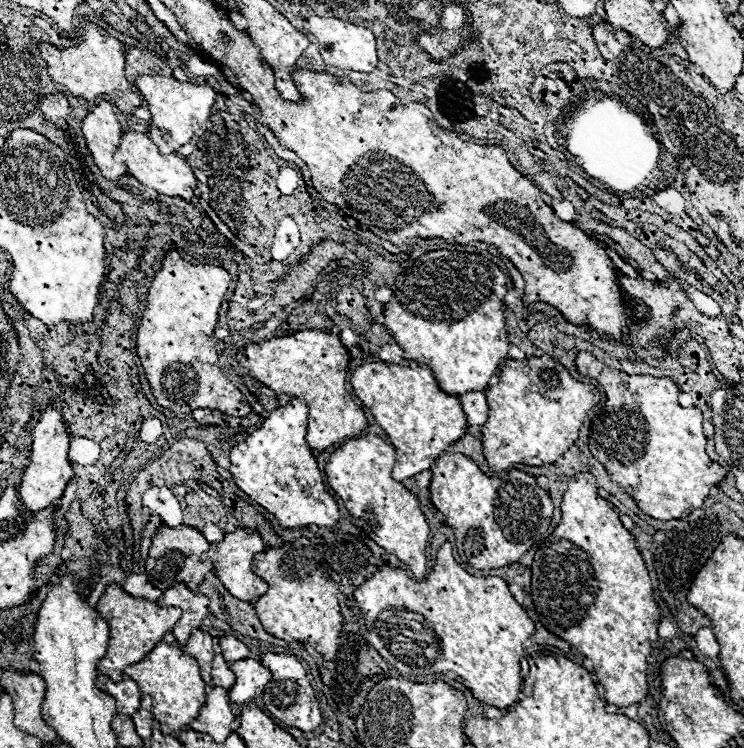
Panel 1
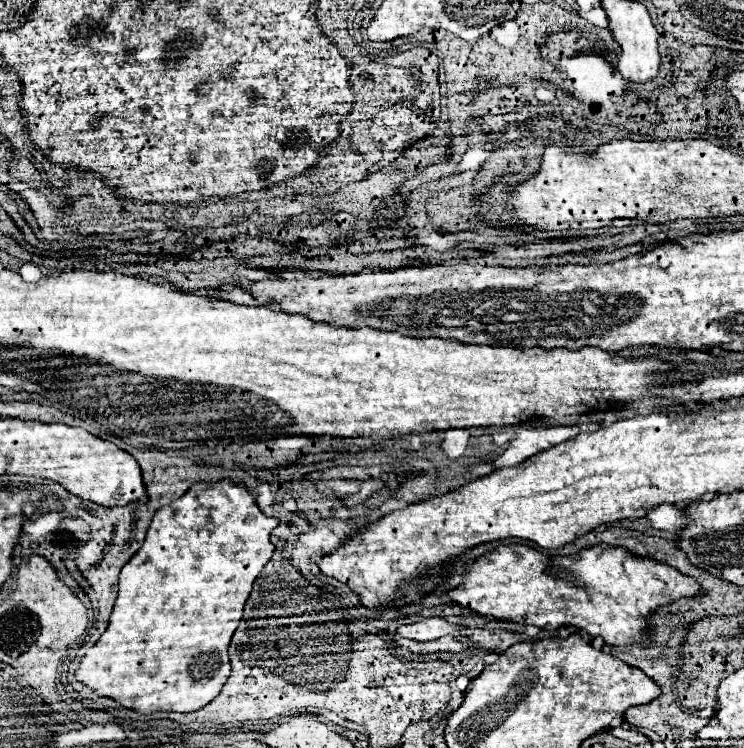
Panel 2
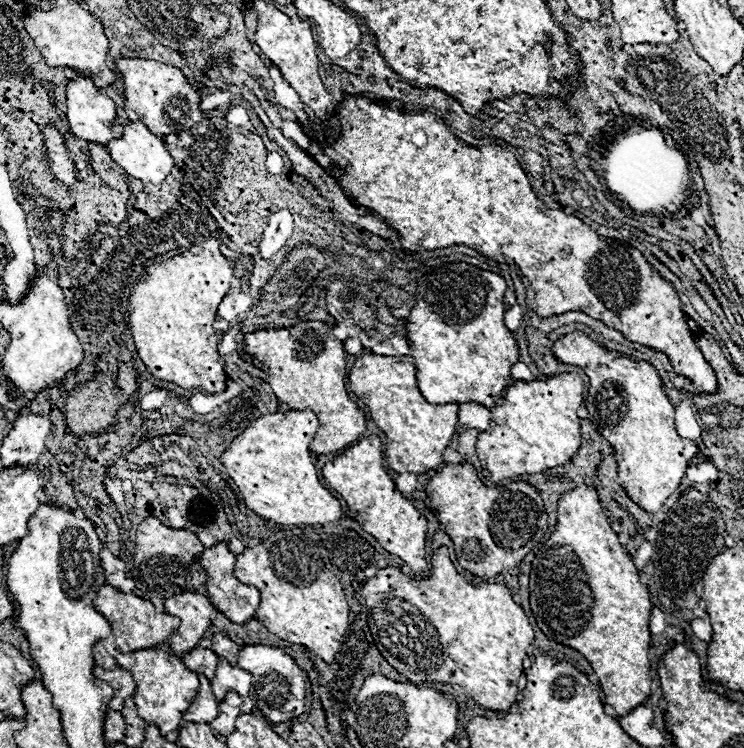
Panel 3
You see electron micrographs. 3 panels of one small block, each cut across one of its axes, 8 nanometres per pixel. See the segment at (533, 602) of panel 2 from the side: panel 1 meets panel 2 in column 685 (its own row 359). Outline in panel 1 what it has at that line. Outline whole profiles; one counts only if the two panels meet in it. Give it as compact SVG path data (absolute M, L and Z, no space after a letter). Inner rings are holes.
M578 352L576 366L580 374L596 378L608 396L604 412L590 416L588 446L612 480L636 500L644 514L662 522L700 508L712 488L724 480L726 470L708 458L702 412L678 404L680 388L676 382L648 374L628 376L604 366L590 352Z

